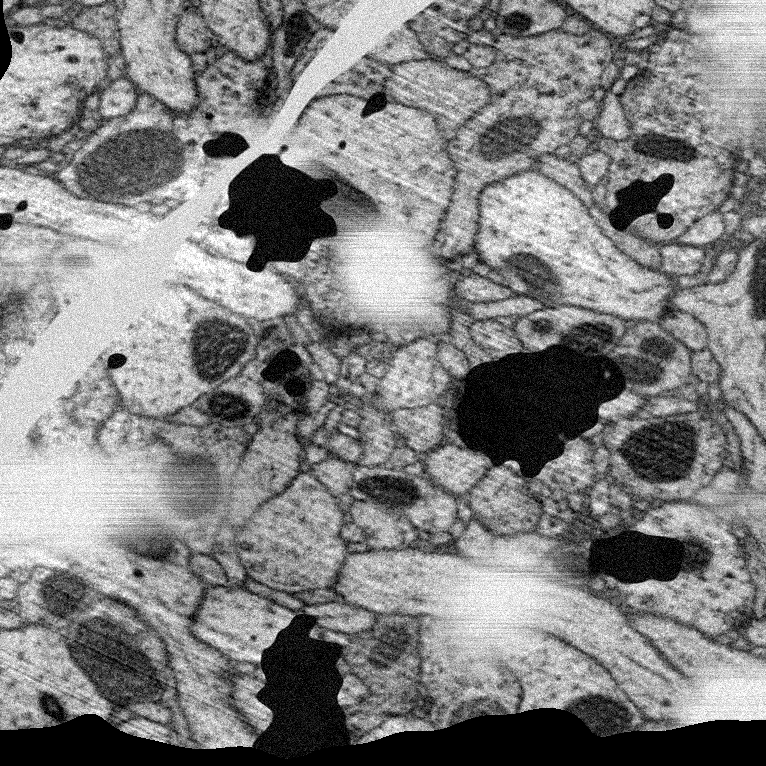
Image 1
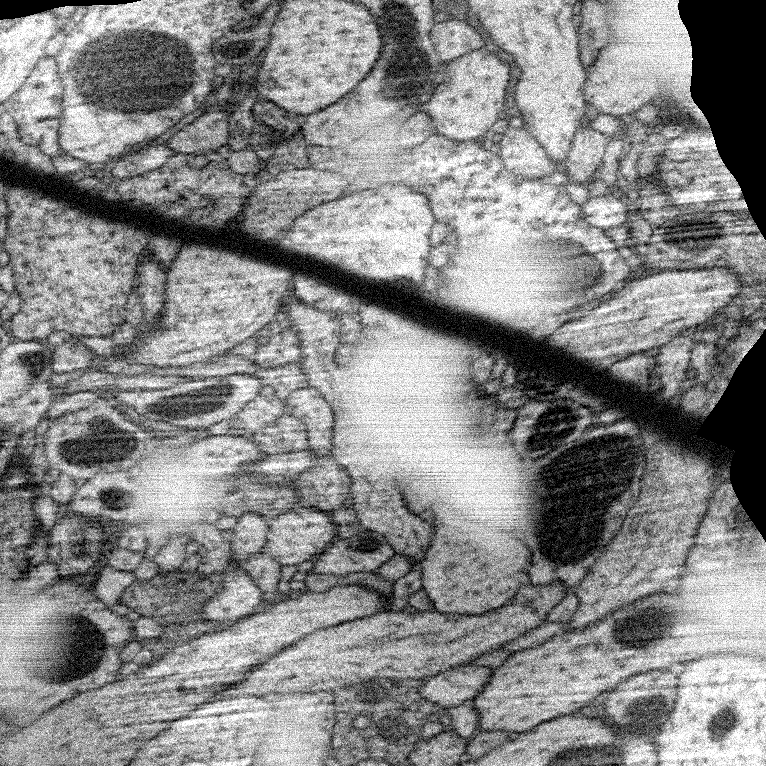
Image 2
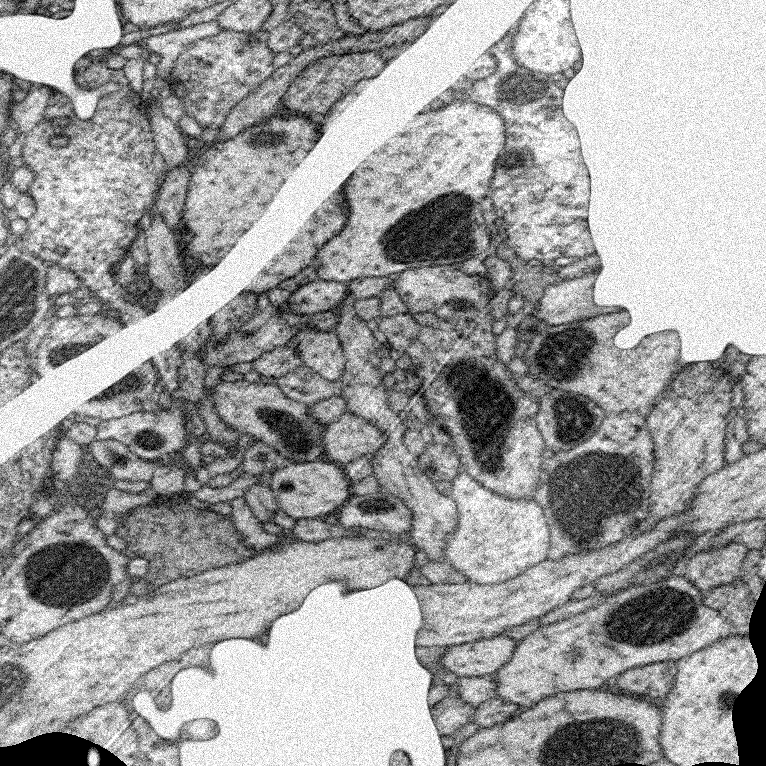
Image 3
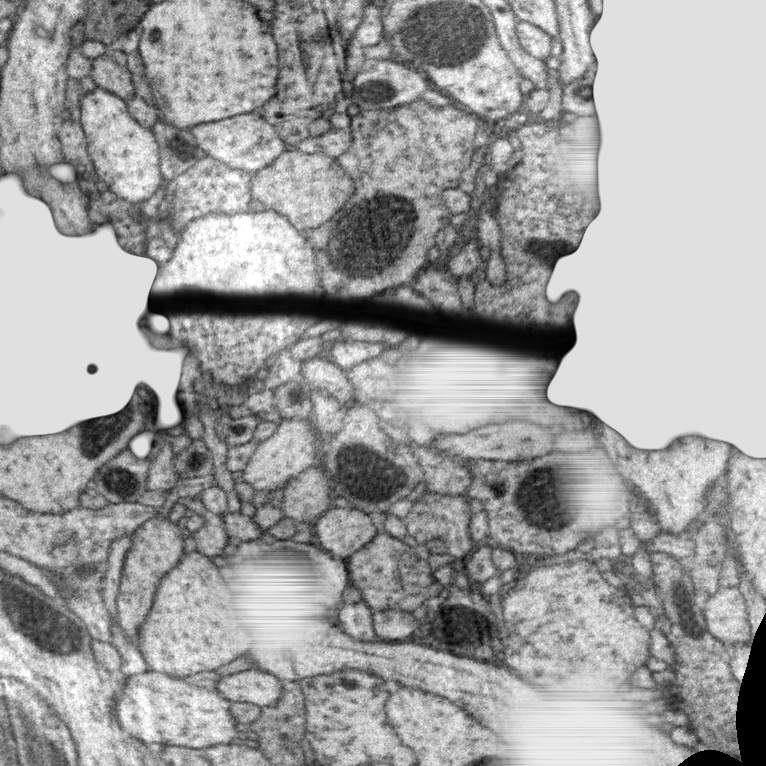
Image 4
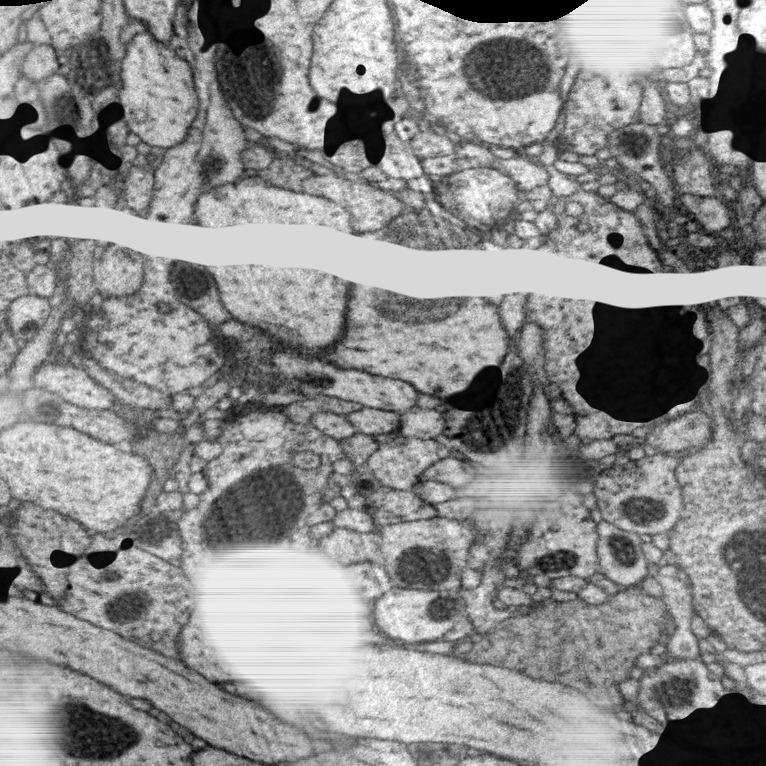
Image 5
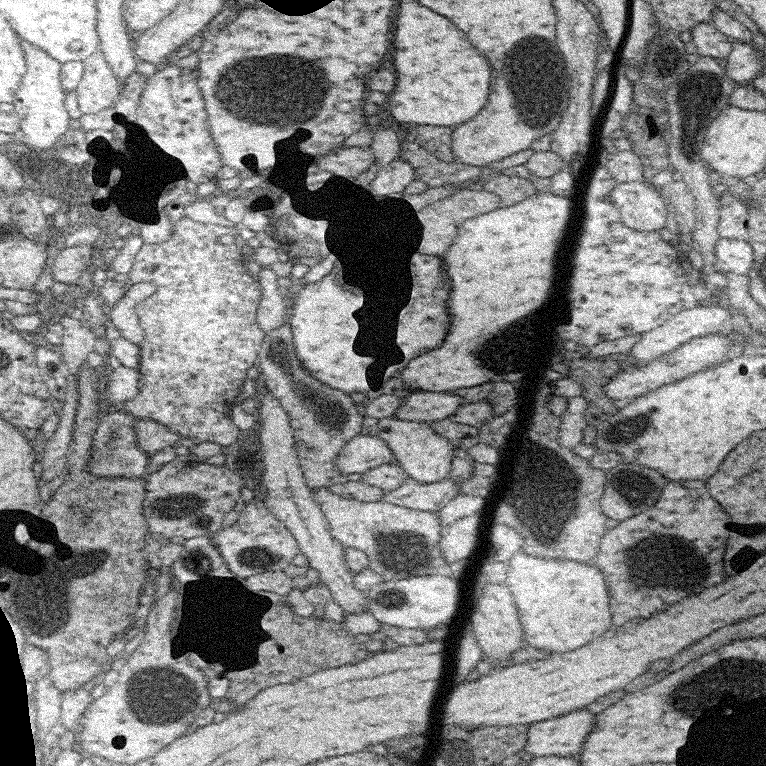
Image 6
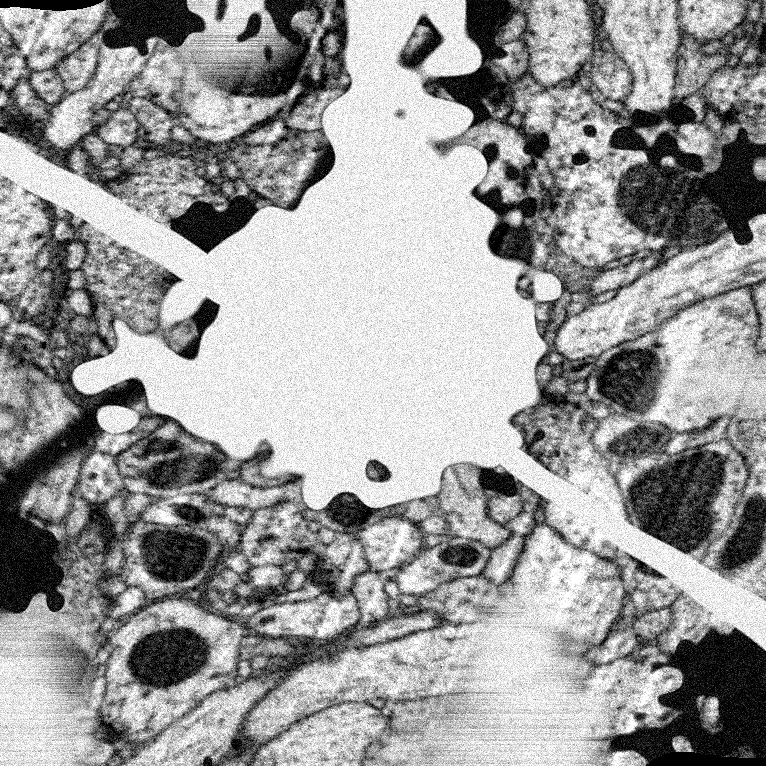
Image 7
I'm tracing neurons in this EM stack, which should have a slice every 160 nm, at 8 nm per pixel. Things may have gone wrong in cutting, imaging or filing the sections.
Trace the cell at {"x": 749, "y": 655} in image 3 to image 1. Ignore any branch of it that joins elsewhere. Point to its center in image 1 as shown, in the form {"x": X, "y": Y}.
{"x": 40, "y": 714}

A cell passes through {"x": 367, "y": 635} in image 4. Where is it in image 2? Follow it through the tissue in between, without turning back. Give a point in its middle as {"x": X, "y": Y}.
{"x": 263, "y": 569}

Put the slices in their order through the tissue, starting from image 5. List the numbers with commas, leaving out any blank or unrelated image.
5, 6, 3, 2, 7, 1, 4

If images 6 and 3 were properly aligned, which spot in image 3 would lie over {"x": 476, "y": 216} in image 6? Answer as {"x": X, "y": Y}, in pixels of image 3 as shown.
{"x": 365, "y": 72}

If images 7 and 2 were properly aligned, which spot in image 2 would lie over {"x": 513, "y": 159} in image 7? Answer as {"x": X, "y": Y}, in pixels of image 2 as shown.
{"x": 412, "y": 237}

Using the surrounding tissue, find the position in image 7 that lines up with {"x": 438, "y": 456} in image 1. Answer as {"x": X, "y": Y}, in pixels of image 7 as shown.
{"x": 405, "y": 536}

